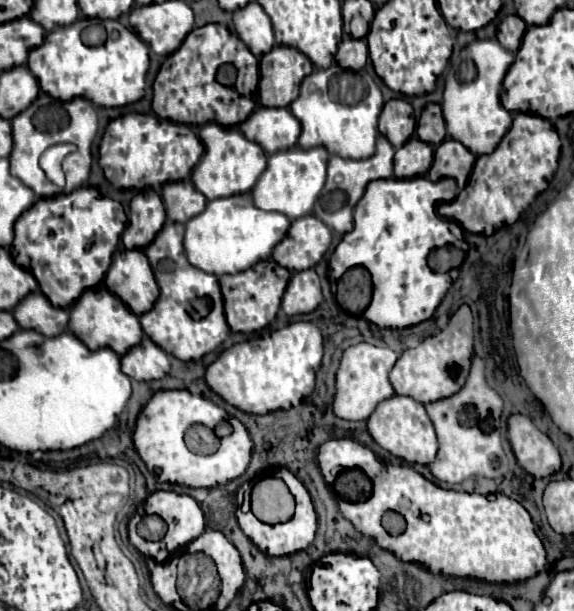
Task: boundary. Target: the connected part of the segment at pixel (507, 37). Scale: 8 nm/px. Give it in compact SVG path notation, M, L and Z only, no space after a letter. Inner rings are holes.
M507 16L499 22L499 28L497 28L497 40L509 50L509 52L517 52L519 44L521 44L521 38L525 34L525 28L527 24L519 18L519 16Z

